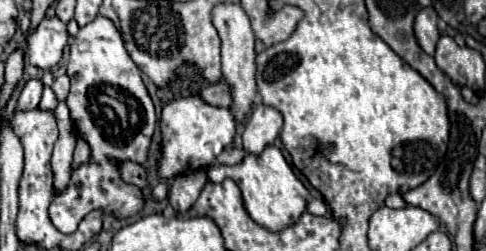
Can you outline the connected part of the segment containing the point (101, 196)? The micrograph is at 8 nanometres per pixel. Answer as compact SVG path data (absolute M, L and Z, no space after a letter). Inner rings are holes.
M98 16L76 34L66 74L70 78L70 94L66 98L70 120L78 132L76 136L88 142L90 160L72 170L66 194L56 196L50 204L50 220L60 232L72 234L92 210L102 210L116 218L128 218L142 210L144 194L138 186L122 180L120 162L146 162L156 130L156 112L142 74L124 48L120 32L104 16Z

